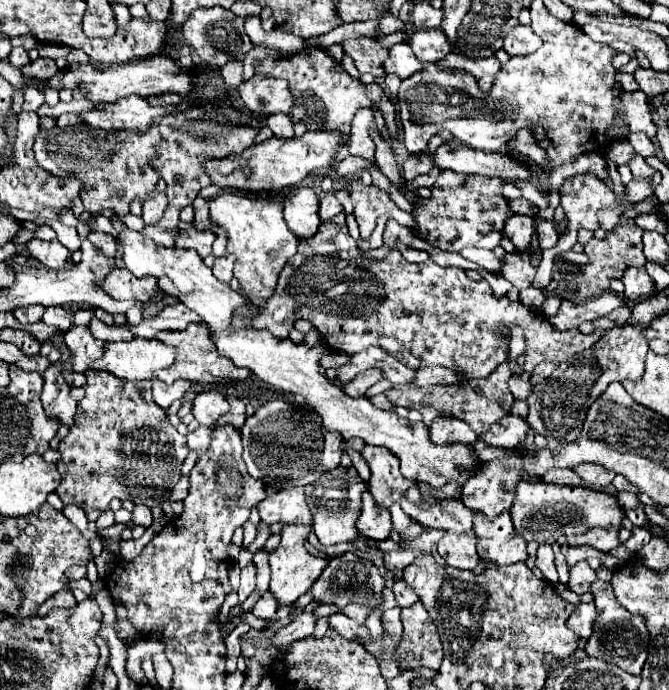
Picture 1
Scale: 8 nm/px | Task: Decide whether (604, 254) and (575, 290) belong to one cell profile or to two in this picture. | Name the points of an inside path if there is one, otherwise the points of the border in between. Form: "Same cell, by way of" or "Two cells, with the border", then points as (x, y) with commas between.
Same cell, by way of (588, 277)

